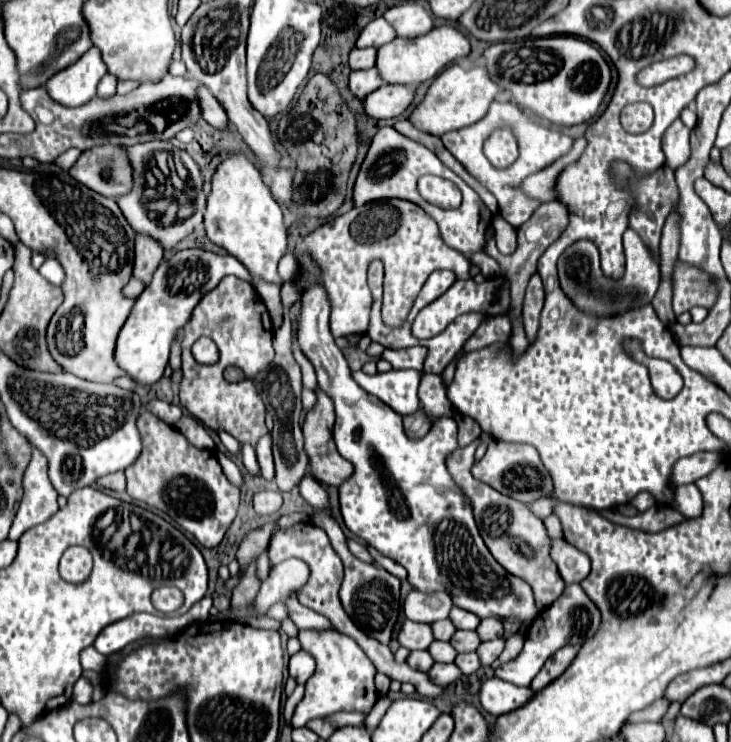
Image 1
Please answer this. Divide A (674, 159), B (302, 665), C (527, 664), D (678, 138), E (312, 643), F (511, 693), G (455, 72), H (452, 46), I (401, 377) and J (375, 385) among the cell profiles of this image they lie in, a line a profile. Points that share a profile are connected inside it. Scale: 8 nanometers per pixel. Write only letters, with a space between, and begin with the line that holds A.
A D
B
C
E
F
G
H
I J

